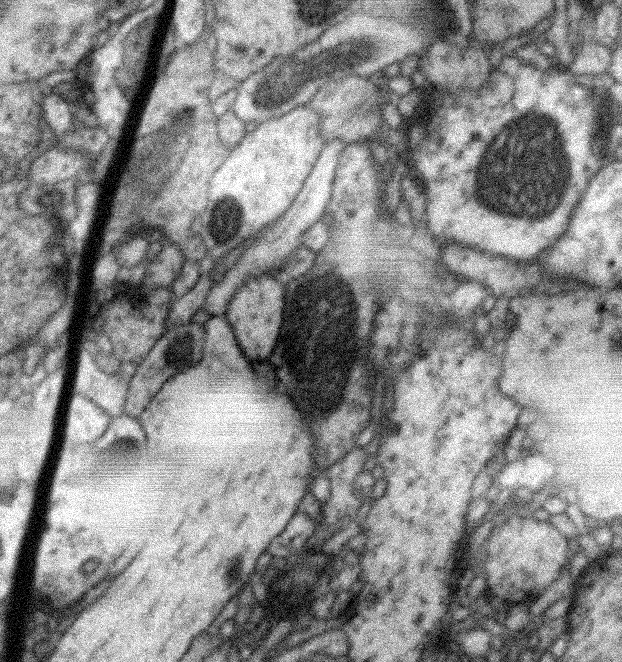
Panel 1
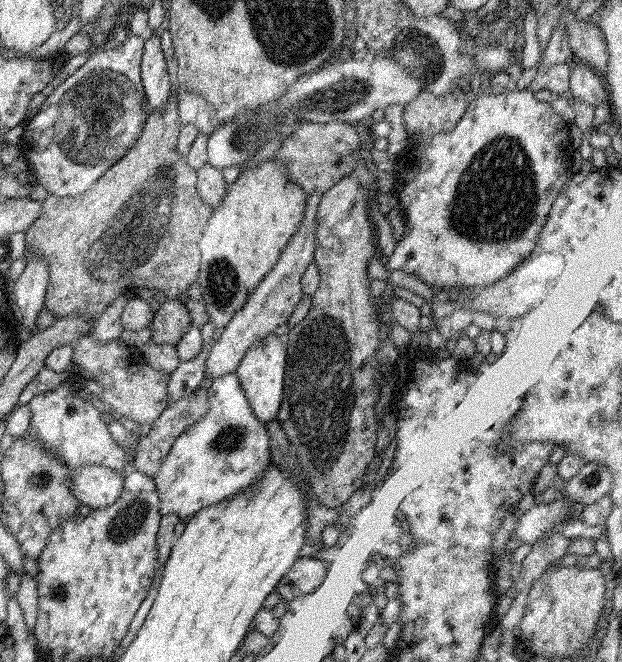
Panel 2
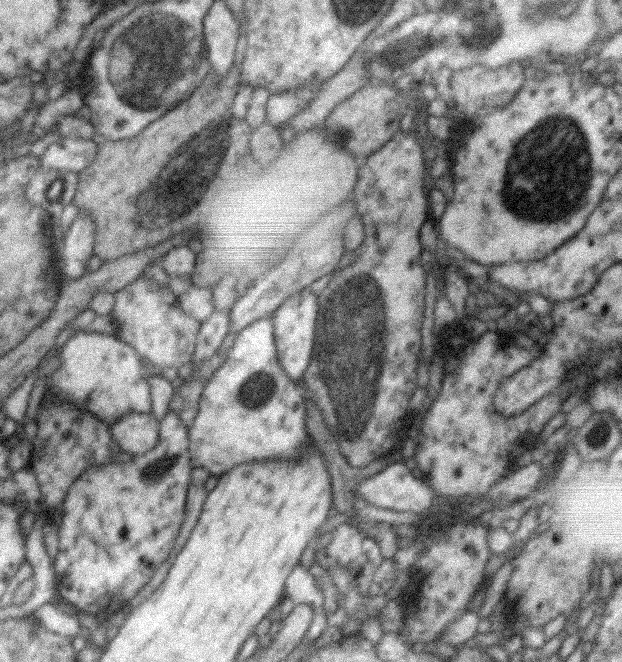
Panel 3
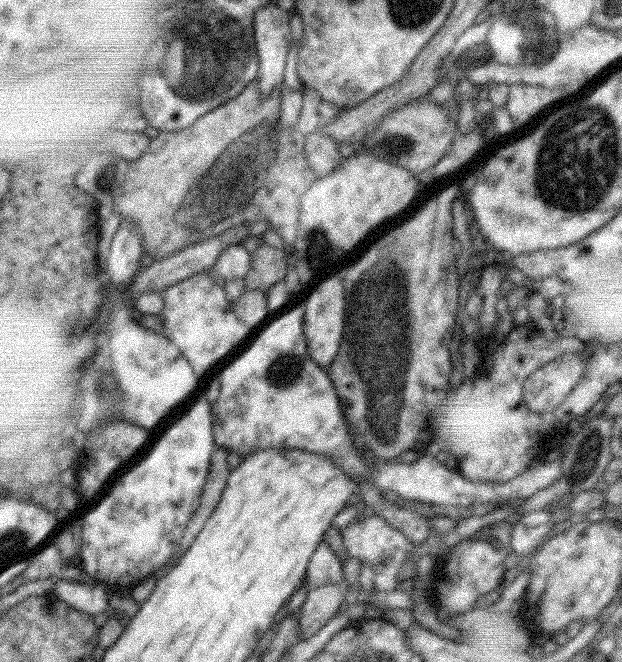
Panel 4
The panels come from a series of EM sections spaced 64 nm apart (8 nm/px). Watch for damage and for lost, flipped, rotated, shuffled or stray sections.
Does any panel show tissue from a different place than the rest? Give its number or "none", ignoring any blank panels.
none

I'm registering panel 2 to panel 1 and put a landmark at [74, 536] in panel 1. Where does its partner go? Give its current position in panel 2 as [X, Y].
[98, 602]

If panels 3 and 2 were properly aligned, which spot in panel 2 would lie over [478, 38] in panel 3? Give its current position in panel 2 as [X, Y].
[426, 75]

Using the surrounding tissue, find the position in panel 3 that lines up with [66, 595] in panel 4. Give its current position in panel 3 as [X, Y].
[45, 619]

